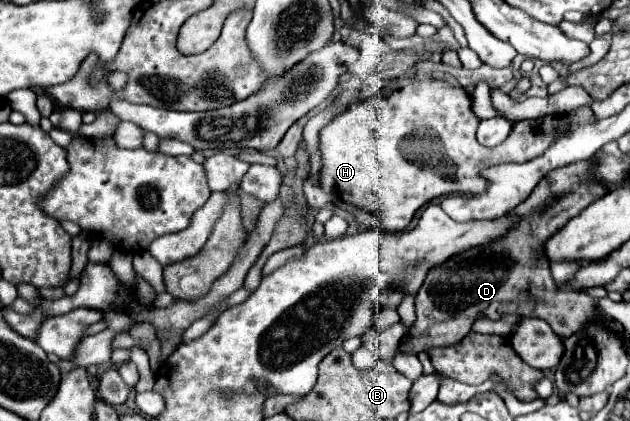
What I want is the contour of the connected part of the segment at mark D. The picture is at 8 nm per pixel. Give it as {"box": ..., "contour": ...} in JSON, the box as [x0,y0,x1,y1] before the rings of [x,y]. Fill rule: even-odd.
{"box":[408,159,604,353],"contour":[[[584,159],[548,173],[536,185],[532,195],[516,207],[516,211],[524,213],[524,217],[520,225],[512,229],[512,233],[484,249],[460,253],[428,273],[422,289],[416,295],[416,323],[408,337],[410,351],[418,353],[430,347],[462,341],[472,331],[478,317],[492,321],[498,321],[502,315],[540,317],[548,321],[548,325],[560,337],[570,337],[594,317],[594,303],[586,293],[558,293],[548,261],[542,257],[542,243],[548,239],[548,233],[554,233],[554,221],[568,221],[576,217],[580,205],[590,205],[604,195],[602,187],[598,185],[590,191],[578,185],[590,179],[590,165],[592,161]],[[536,281],[552,283],[538,285]]]}

